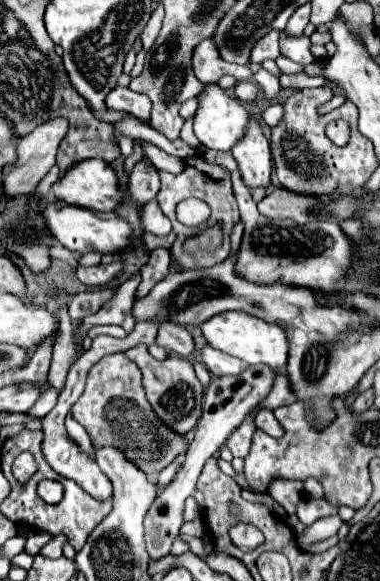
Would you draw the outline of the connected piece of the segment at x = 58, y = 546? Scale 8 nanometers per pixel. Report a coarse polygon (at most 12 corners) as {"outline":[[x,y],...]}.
{"outline":[[65,535],[53,537],[40,551],[56,559],[63,555],[68,543]]}

